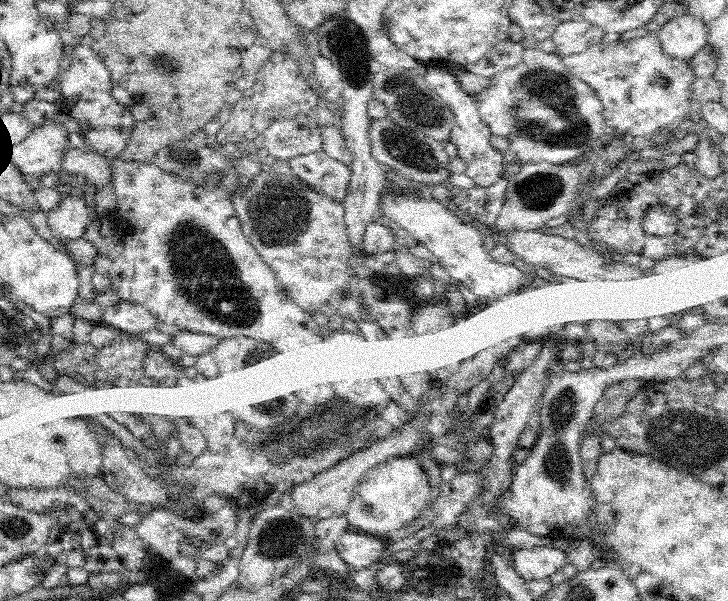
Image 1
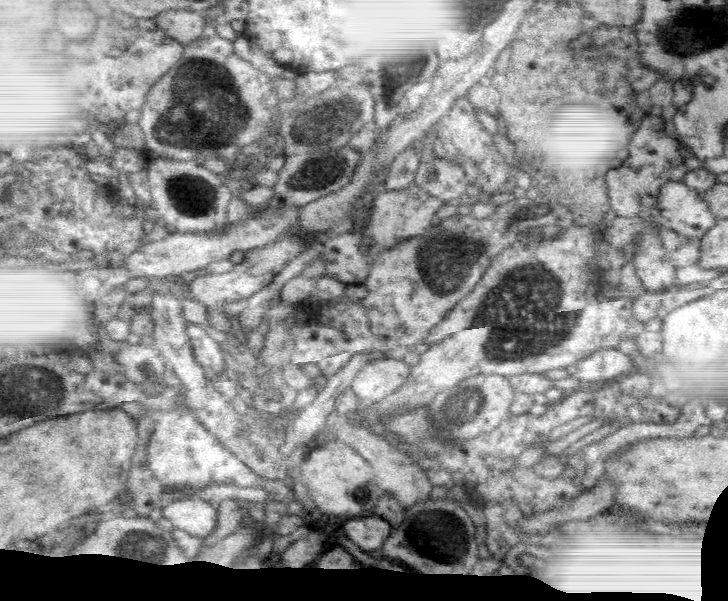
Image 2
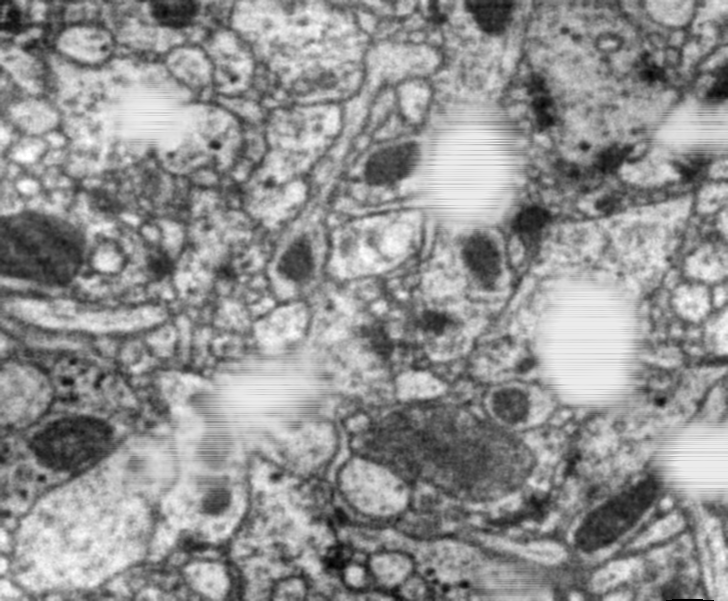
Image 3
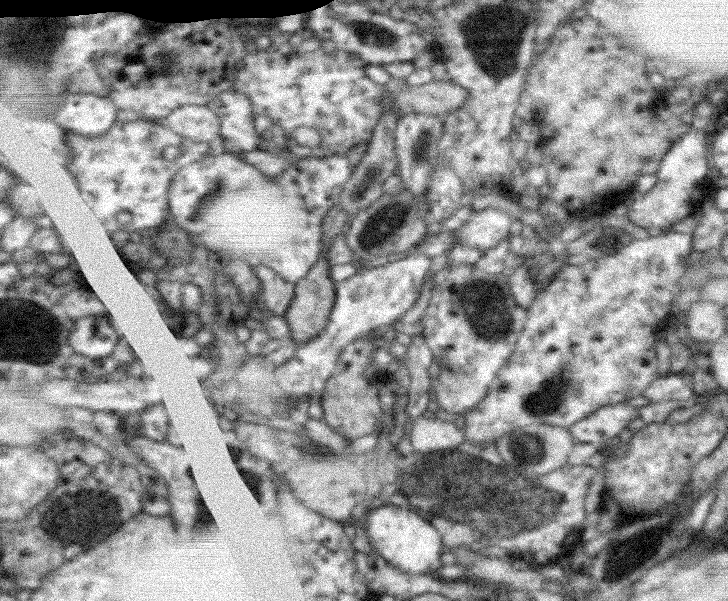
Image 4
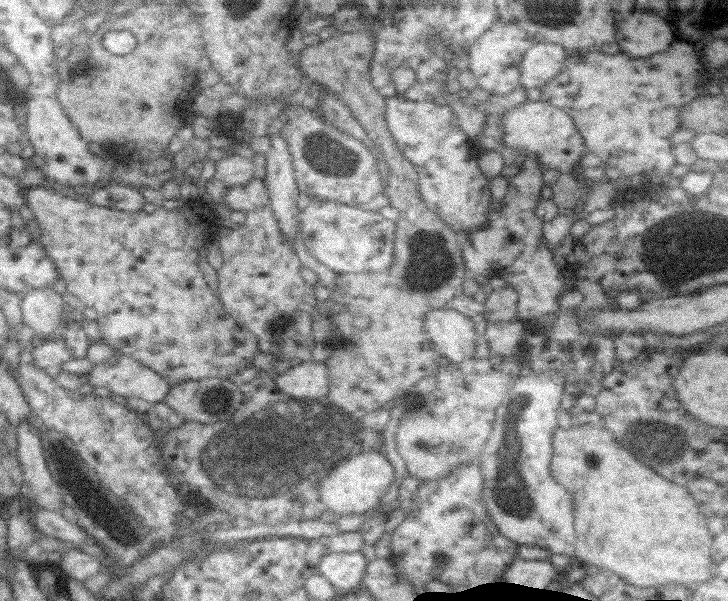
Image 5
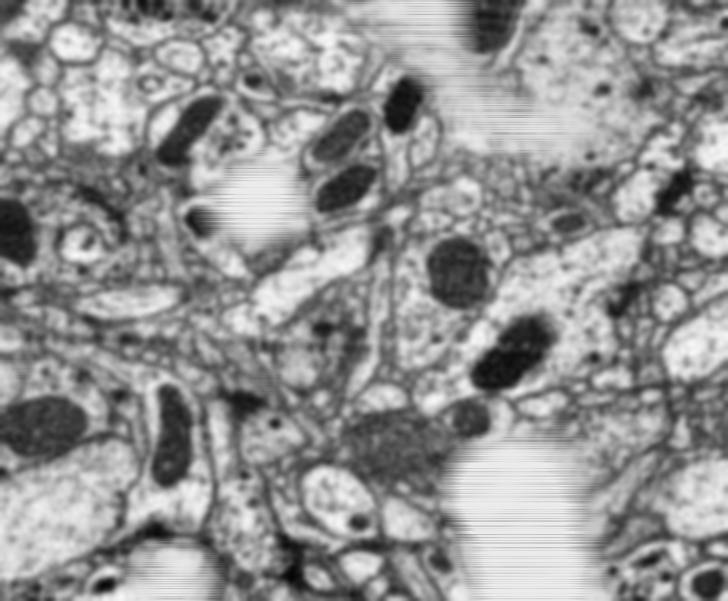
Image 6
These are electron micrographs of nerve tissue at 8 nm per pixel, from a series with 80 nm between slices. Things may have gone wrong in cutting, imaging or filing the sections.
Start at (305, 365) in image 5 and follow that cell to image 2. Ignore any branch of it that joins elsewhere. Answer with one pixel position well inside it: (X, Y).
(378, 380)

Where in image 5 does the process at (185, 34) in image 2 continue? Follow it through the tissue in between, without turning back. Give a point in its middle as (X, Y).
(542, 61)

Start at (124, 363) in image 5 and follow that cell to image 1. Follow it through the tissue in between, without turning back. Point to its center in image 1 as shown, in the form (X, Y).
(198, 345)

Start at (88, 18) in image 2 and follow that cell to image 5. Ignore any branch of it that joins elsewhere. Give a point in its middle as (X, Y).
(642, 36)

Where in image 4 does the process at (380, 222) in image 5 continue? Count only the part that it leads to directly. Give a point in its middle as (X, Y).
(368, 302)

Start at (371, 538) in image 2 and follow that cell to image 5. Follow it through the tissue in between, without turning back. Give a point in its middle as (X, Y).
(344, 571)

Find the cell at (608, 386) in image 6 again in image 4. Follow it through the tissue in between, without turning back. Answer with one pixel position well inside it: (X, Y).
(672, 388)

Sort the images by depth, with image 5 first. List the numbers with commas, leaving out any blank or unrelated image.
5, 3, 4, 6, 1, 2

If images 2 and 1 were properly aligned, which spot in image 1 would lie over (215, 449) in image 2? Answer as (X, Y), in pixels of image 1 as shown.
(516, 488)

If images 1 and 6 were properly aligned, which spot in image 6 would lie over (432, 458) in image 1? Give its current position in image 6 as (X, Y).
(299, 468)

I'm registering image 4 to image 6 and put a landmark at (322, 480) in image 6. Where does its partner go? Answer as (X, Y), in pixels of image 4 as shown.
(390, 526)

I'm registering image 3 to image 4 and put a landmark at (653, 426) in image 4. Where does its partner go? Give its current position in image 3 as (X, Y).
(634, 396)

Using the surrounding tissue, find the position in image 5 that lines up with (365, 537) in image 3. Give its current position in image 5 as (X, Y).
(362, 537)

